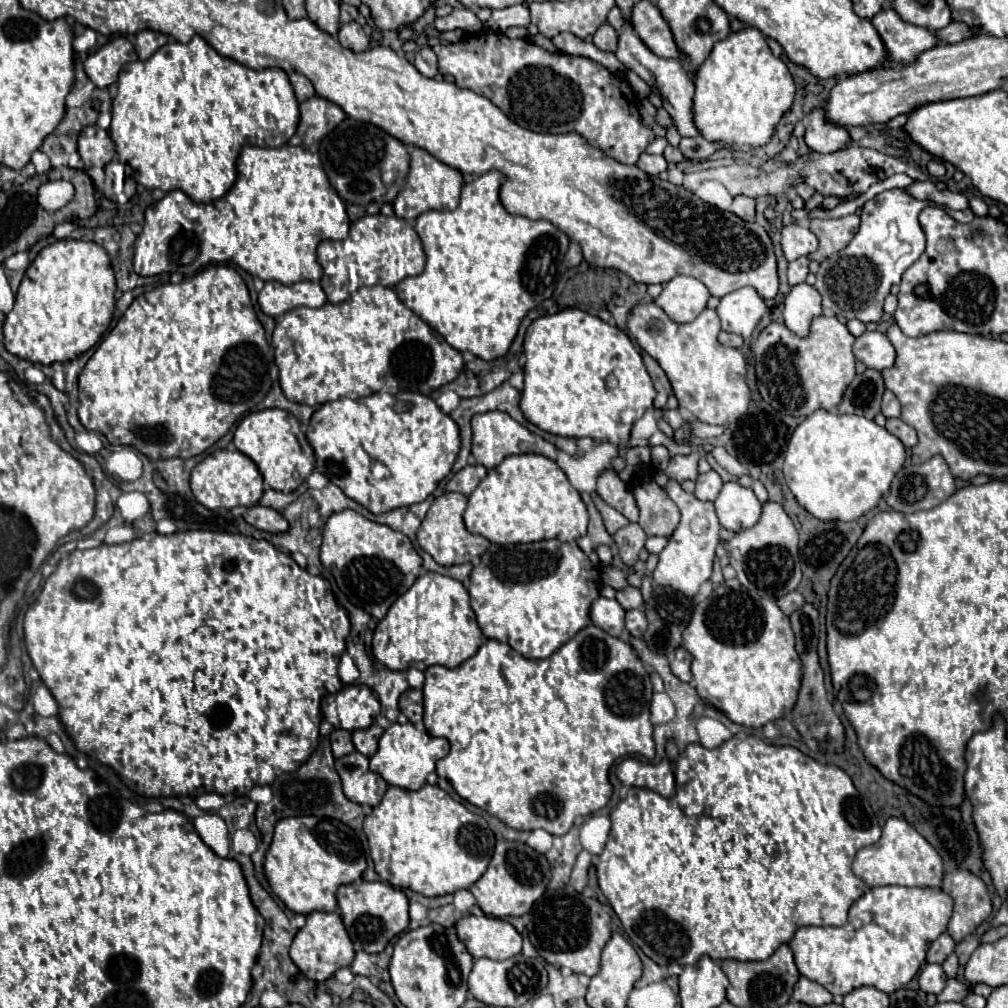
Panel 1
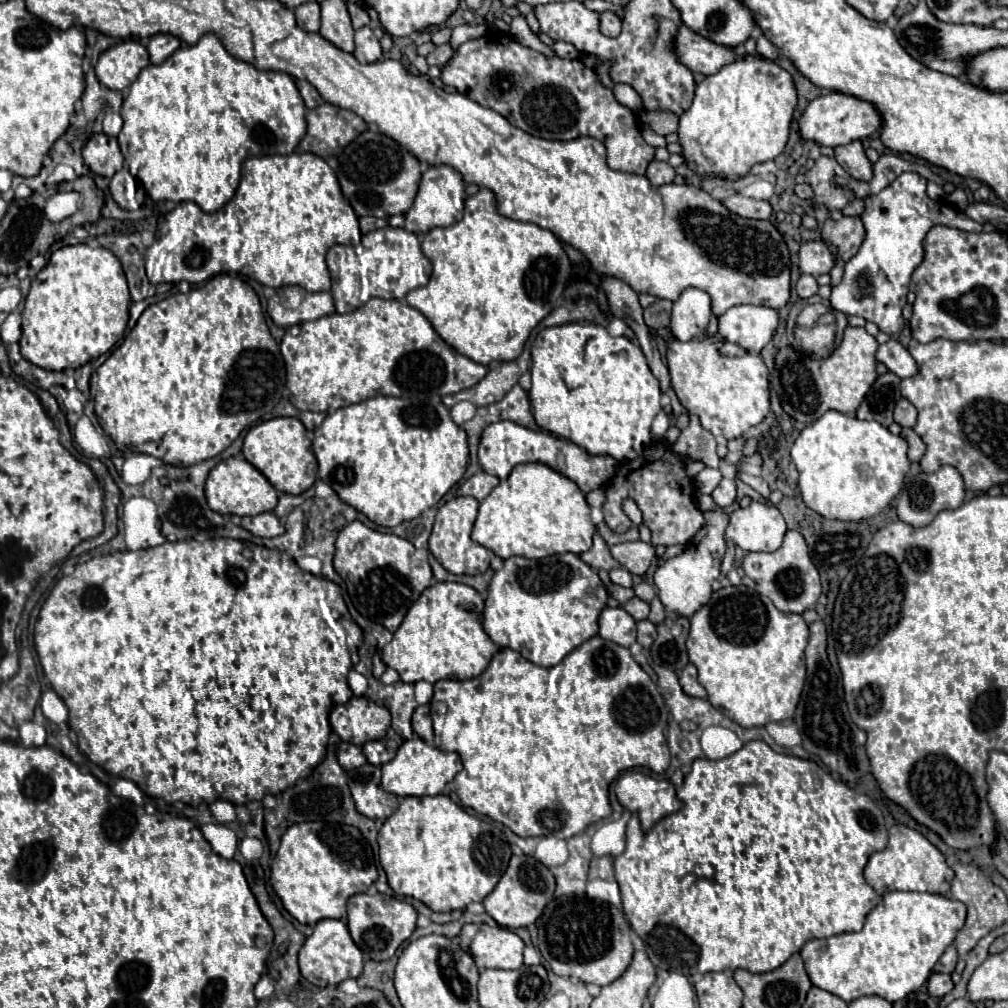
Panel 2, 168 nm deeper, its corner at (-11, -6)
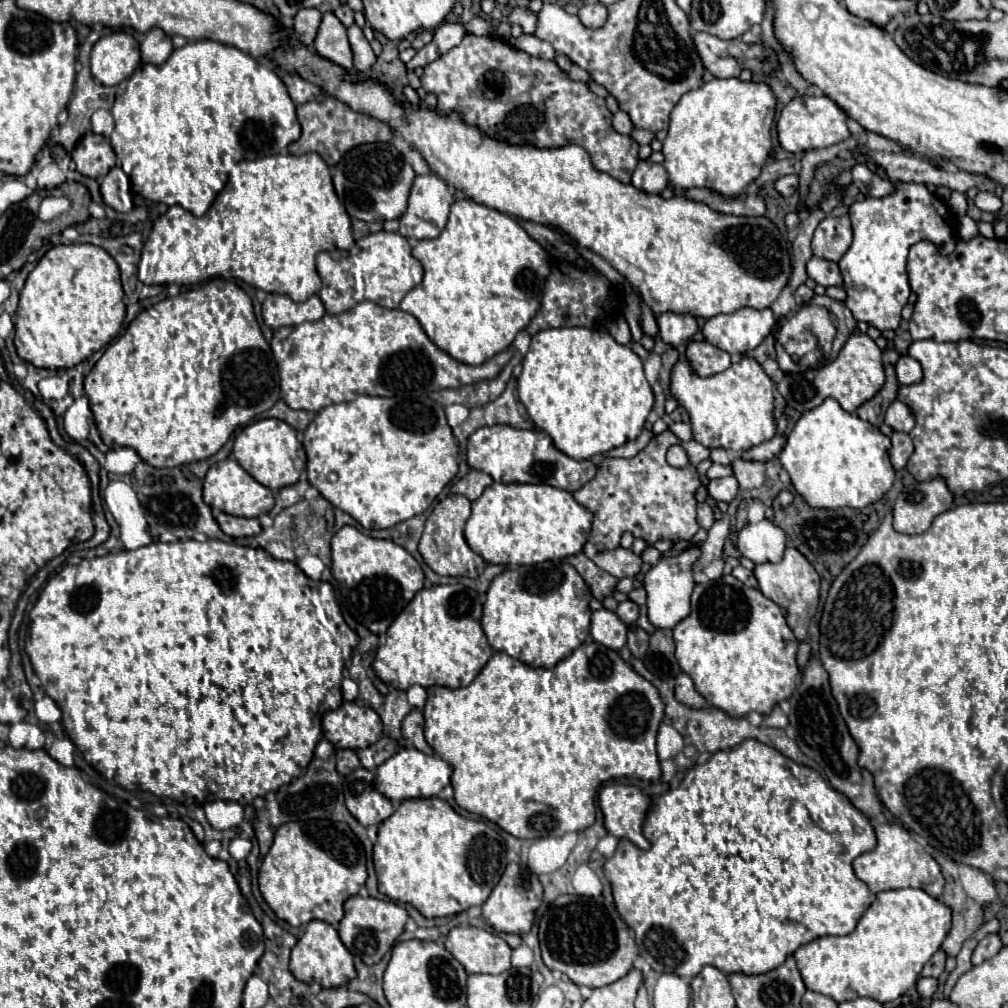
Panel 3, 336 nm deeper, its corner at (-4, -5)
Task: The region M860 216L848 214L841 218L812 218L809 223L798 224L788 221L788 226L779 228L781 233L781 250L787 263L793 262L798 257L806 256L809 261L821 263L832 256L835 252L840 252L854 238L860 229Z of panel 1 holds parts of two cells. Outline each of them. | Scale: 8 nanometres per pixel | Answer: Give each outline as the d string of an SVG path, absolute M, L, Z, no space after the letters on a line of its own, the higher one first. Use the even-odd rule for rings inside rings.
M848 214L841 218L812 218L809 220L810 231L818 237L818 248L809 256L809 261L821 263L840 252L854 238L860 229L860 216Z
M788 221L788 226L779 228L781 233L781 250L787 263L798 257L809 256L818 248L818 237L810 231L807 223L798 224Z

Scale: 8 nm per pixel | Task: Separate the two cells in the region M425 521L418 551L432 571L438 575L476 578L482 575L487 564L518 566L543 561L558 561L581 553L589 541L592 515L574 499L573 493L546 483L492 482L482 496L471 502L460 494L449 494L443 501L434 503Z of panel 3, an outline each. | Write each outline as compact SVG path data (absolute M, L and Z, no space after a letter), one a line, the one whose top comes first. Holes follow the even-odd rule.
M492 482L479 499L471 502L464 538L487 564L532 565L581 553L589 541L591 525L590 511L564 489L546 483Z
M449 494L443 501L434 503L430 510L418 545L425 565L443 576L476 578L482 575L487 561L472 551L464 538L465 523L471 514L471 501L460 494Z

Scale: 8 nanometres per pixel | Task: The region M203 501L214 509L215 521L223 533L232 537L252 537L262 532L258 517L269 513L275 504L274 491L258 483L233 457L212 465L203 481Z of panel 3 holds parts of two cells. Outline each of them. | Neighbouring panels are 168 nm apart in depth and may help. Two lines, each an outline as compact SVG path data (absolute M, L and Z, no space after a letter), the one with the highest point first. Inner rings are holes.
M233 457L212 465L203 481L203 501L209 507L238 517L259 517L275 504L274 491L258 483Z
M216 509L214 513L216 513L215 521L220 525L220 529L232 538L252 537L262 532L263 527L257 517L238 517Z

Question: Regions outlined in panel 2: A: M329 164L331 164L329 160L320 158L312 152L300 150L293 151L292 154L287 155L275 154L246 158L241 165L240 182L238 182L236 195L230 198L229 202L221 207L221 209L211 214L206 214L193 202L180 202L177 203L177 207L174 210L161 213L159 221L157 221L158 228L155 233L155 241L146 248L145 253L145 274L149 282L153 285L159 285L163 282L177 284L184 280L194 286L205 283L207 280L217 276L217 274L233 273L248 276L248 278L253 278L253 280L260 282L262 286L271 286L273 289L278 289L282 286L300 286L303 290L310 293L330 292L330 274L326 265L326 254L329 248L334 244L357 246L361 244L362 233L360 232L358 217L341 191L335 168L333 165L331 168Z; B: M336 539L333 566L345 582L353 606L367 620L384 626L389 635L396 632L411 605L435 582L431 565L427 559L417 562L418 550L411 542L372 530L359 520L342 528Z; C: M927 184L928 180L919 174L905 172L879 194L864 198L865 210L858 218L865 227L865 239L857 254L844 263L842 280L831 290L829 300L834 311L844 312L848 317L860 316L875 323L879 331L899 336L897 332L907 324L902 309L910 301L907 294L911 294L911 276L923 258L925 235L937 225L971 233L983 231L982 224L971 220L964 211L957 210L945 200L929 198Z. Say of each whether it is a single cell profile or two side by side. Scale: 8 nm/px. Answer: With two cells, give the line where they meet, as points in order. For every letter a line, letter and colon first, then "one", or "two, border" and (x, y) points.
A: one
B: one
C: one

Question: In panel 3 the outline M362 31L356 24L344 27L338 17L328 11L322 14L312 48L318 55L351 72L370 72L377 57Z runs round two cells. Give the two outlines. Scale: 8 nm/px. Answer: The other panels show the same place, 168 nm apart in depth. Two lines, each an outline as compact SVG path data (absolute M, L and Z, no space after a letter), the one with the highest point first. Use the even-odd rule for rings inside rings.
M333 12L322 14L316 38L313 41L313 50L325 59L349 71L354 71L353 54L347 37L347 27L334 16Z
M356 24L347 28L348 42L350 42L353 54L354 71L364 73L370 72L377 57L362 31L363 29Z

